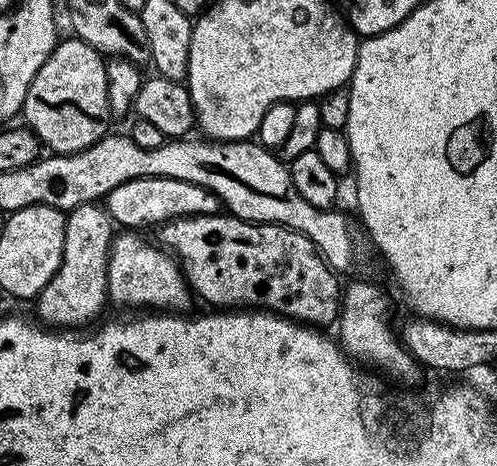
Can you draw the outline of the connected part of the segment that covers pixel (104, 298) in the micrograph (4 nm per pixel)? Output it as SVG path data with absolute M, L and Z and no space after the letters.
M87 202L78 208L67 211L64 220L64 239L62 240L62 264L58 264L58 272L54 272L54 276L50 276L50 284L46 284L46 288L42 288L42 292L36 299L34 299L34 306L36 306L35 317L39 319L43 325L49 328L84 328L87 322L92 322L100 313L103 312L104 306L109 305L108 301L108 257L112 251L112 240L114 237L114 223L107 209L100 202Z

